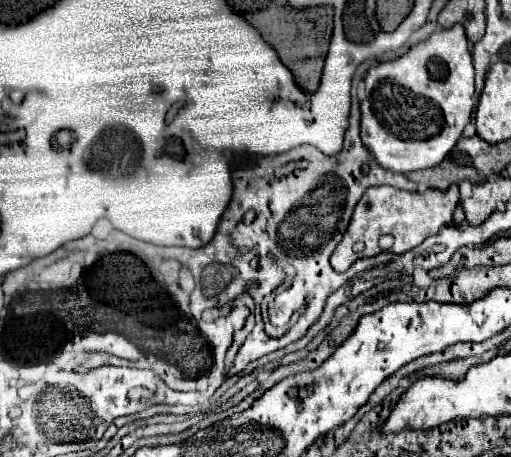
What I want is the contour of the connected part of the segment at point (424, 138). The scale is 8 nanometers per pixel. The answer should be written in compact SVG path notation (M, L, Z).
M455 24L449 30L437 30L427 42L413 46L399 60L383 62L367 72L365 100L361 102L361 140L375 160L387 170L407 174L413 170L437 166L457 144L463 128L471 120L473 90L475 70L463 26Z

